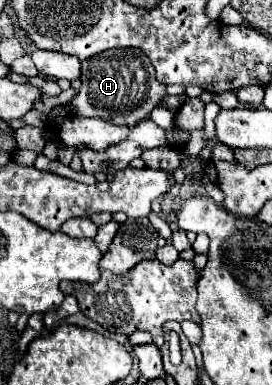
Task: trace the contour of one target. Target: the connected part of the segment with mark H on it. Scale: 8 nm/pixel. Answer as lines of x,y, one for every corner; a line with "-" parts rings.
121,47
83,61
81,89
71,99
69,107
79,117
99,117
103,121
113,121
115,125
133,127
141,119
149,117
163,95
165,85
155,79
155,69
149,57
137,47

